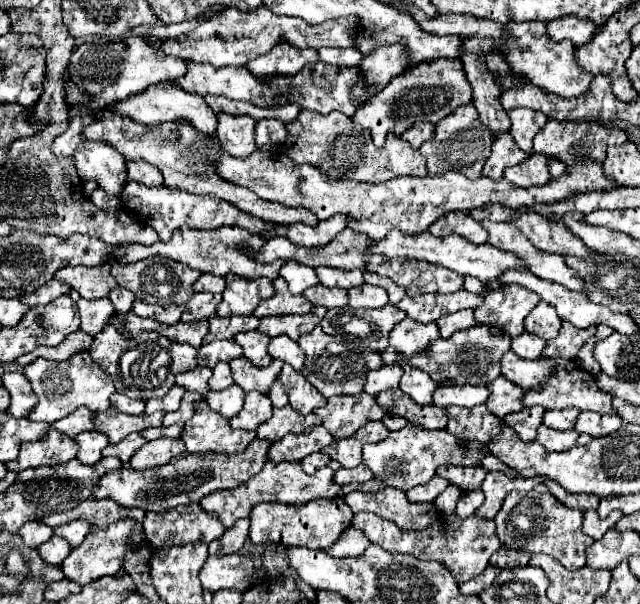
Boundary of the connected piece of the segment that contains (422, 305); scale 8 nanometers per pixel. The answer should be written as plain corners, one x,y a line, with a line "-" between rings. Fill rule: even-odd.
457,290
453,294
425,294
417,298
405,296
397,308
405,310
417,322
435,322
445,314
453,314
463,308
477,308
483,304
481,294
471,294
467,290

